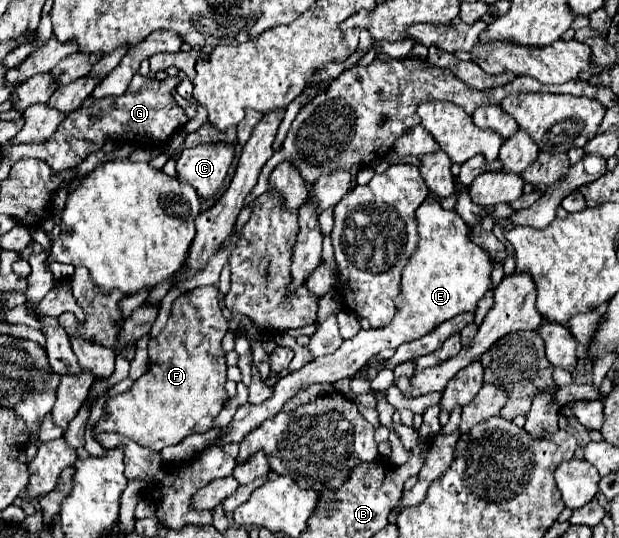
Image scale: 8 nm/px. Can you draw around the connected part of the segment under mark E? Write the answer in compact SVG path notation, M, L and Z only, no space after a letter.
M429 199L421 203L421 207L417 209L417 223L419 245L403 269L401 295L397 297L399 311L393 323L379 329L361 329L353 339L343 341L343 345L335 353L325 355L321 359L313 359L303 369L281 377L273 385L273 395L265 403L241 405L233 415L231 423L227 425L225 433L219 437L219 447L227 443L241 443L245 435L257 429L265 419L277 415L283 405L297 395L299 389L315 383L335 383L339 379L350 378L383 349L397 349L401 343L409 343L431 333L437 325L447 319L453 319L459 313L477 311L479 299L483 299L485 293L491 289L493 263L489 259L489 253L485 253L485 249L471 241L471 229L465 225L465 221L455 211L443 209L439 201Z

